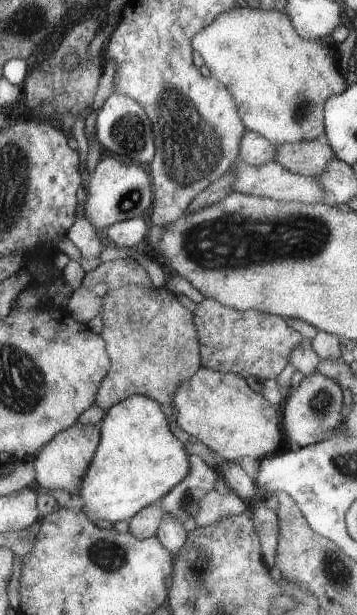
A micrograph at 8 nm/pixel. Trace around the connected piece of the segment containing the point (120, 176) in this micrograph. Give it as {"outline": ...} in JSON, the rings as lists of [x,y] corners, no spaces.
{"outline":[[[104,156],[94,166],[92,176],[88,180],[88,192],[80,200],[80,206],[76,208],[76,216],[86,216],[94,228],[108,228],[118,222],[126,222],[132,218],[142,218],[142,214],[148,214],[154,204],[154,188],[152,178],[142,170],[142,166],[136,164],[124,164],[120,158]]]}

